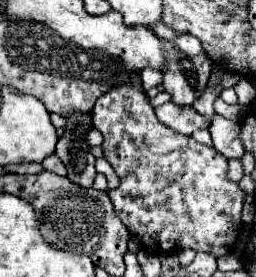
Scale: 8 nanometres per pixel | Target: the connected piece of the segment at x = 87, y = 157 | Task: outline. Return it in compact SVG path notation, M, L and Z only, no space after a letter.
M73 114L67 118L67 132L57 142L57 156L67 166L67 178L83 188L91 188L95 180L95 158L83 138L91 130L89 114Z

